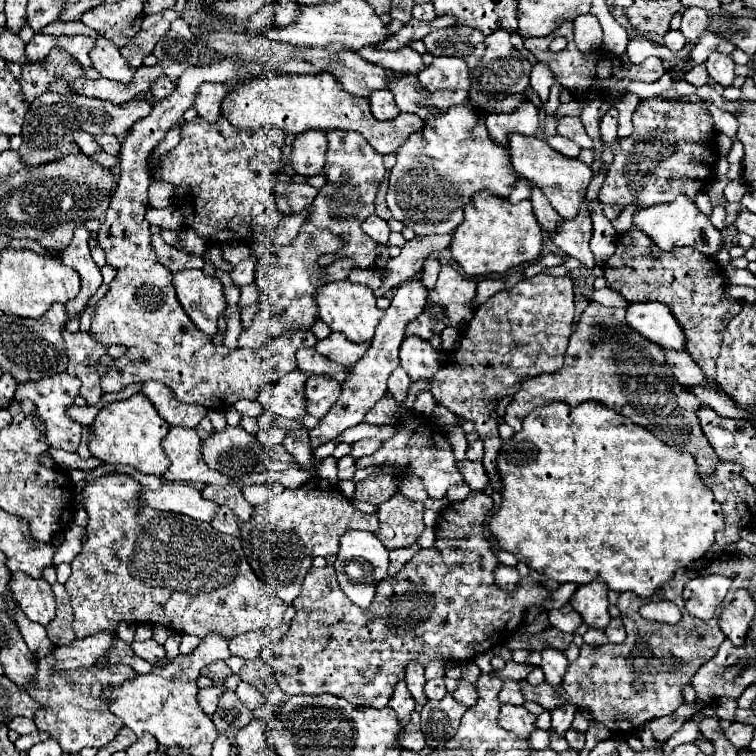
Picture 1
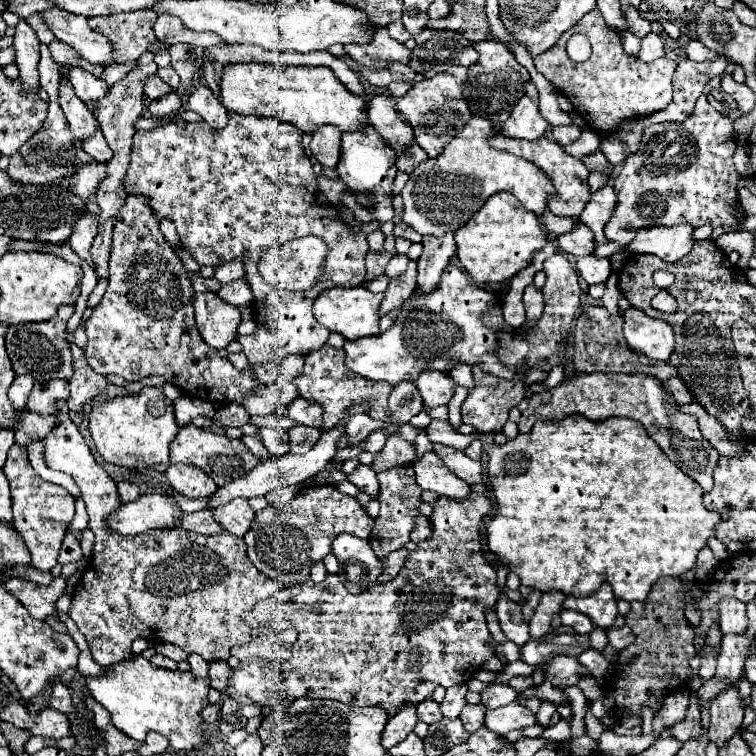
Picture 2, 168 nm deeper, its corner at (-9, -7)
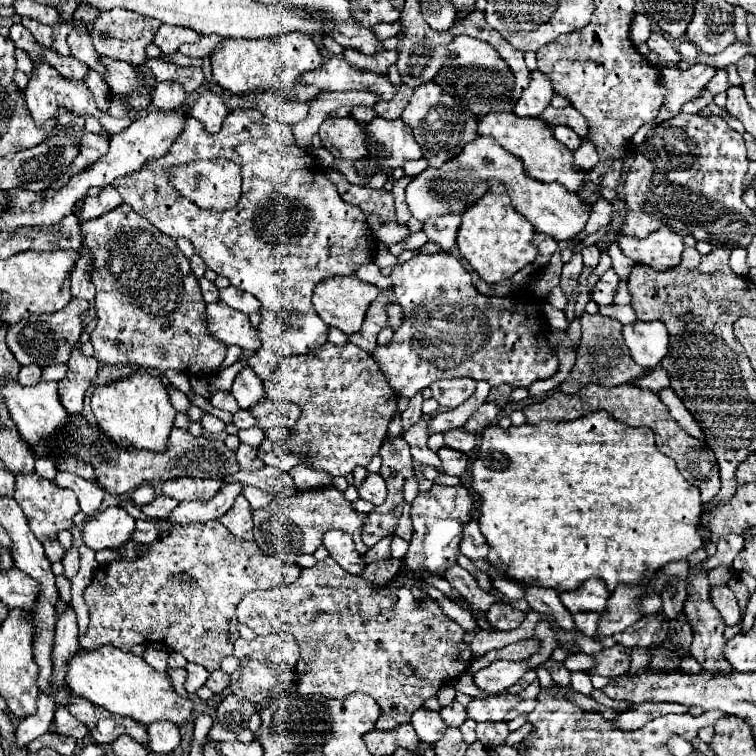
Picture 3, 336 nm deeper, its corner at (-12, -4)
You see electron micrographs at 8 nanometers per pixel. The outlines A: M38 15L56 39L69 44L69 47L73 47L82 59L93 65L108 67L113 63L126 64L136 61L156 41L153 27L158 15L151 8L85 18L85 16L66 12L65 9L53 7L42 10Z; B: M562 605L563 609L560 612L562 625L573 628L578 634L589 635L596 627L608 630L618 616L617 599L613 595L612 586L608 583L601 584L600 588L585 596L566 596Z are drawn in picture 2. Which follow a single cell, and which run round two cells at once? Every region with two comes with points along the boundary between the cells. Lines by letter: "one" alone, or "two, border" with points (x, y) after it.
A: two, border (88, 18), (87, 24), (95, 31), (104, 35), (112, 44), (111, 53), (114, 62)
B: two, border (563, 609), (572, 609), (584, 613), (596, 626)

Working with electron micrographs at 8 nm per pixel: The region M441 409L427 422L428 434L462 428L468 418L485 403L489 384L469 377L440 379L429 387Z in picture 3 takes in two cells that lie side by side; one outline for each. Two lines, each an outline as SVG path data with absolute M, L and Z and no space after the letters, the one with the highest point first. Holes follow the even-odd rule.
M459 377L433 381L429 388L432 390L433 399L438 401L441 409L452 410L459 407L474 393L476 385L477 380Z
M477 380L476 390L459 407L452 410L442 409L433 415L433 418L427 422L428 434L462 428L478 407L485 403L489 388L486 381Z

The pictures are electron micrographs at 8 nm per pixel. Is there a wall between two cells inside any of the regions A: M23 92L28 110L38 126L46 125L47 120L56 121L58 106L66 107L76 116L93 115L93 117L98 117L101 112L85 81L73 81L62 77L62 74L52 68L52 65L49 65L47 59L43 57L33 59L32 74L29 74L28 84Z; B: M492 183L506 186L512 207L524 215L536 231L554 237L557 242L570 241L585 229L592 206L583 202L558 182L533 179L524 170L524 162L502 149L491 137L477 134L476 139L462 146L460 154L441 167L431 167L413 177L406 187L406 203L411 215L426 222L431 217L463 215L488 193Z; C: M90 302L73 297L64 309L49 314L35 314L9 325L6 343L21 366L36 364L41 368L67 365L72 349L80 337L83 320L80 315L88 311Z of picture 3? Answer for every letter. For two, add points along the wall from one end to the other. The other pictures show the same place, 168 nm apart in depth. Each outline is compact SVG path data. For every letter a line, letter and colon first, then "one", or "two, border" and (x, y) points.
A: one
B: one
C: one

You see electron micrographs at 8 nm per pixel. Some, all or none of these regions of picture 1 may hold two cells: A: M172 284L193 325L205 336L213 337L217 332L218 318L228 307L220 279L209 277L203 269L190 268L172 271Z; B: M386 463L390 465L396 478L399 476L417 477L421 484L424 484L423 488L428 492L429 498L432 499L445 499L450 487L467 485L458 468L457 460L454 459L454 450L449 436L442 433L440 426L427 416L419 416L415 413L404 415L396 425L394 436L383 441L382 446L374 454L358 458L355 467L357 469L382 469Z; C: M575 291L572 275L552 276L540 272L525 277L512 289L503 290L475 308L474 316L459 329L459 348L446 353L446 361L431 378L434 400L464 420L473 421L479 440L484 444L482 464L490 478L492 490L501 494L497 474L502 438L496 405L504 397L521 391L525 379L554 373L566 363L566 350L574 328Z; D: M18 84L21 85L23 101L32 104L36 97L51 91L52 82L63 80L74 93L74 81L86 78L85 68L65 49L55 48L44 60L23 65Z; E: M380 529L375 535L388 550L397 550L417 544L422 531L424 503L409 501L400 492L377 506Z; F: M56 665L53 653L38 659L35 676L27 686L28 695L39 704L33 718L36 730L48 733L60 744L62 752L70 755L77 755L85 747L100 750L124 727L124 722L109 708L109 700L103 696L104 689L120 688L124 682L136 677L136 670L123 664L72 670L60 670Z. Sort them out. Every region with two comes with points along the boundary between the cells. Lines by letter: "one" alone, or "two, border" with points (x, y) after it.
A: one
B: one
C: one
D: one
E: one
F: one

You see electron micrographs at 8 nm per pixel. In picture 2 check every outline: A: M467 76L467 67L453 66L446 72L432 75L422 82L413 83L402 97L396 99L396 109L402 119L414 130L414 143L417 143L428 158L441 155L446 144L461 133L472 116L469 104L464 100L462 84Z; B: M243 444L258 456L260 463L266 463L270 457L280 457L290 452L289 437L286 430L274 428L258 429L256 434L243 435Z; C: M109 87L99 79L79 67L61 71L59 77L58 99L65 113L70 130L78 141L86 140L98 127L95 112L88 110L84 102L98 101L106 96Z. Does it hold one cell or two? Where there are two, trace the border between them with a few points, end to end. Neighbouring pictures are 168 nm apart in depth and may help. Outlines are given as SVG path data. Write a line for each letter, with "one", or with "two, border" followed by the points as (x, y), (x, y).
A: one
B: two, border (256, 434), (259, 436), (265, 452), (270, 456)
C: two, border (66, 72), (65, 77), (77, 97), (83, 103)

